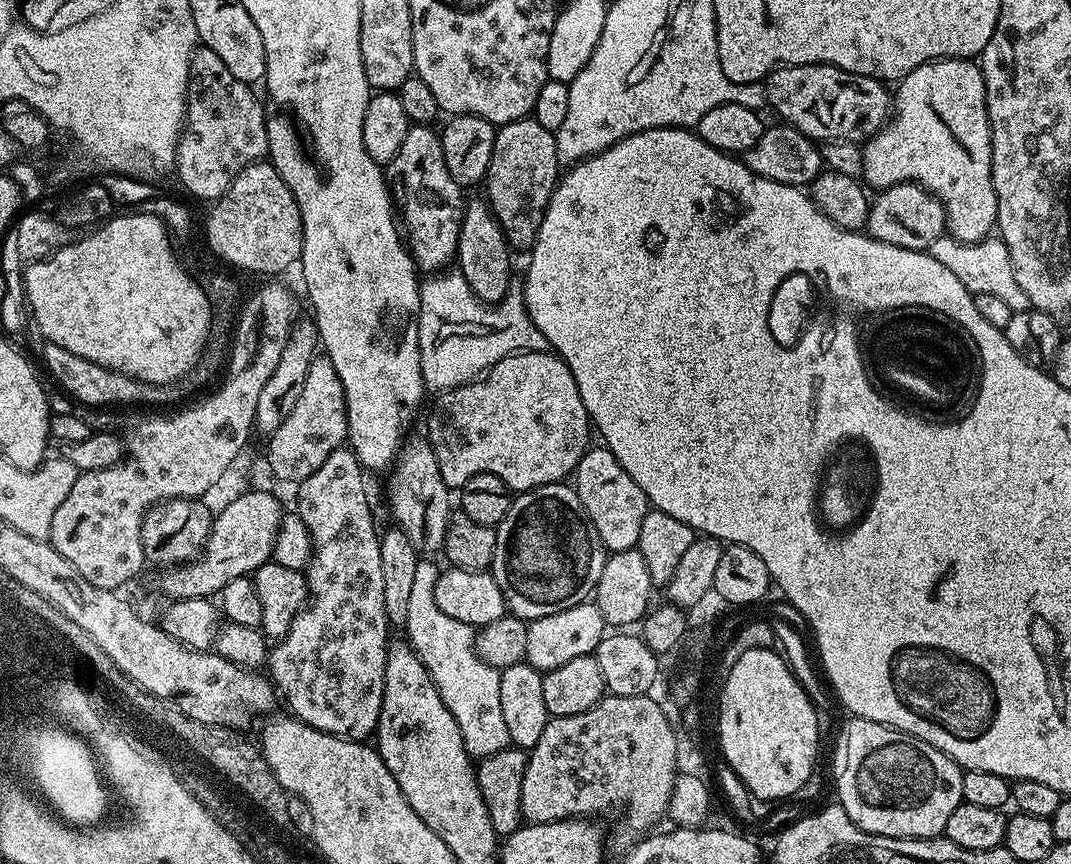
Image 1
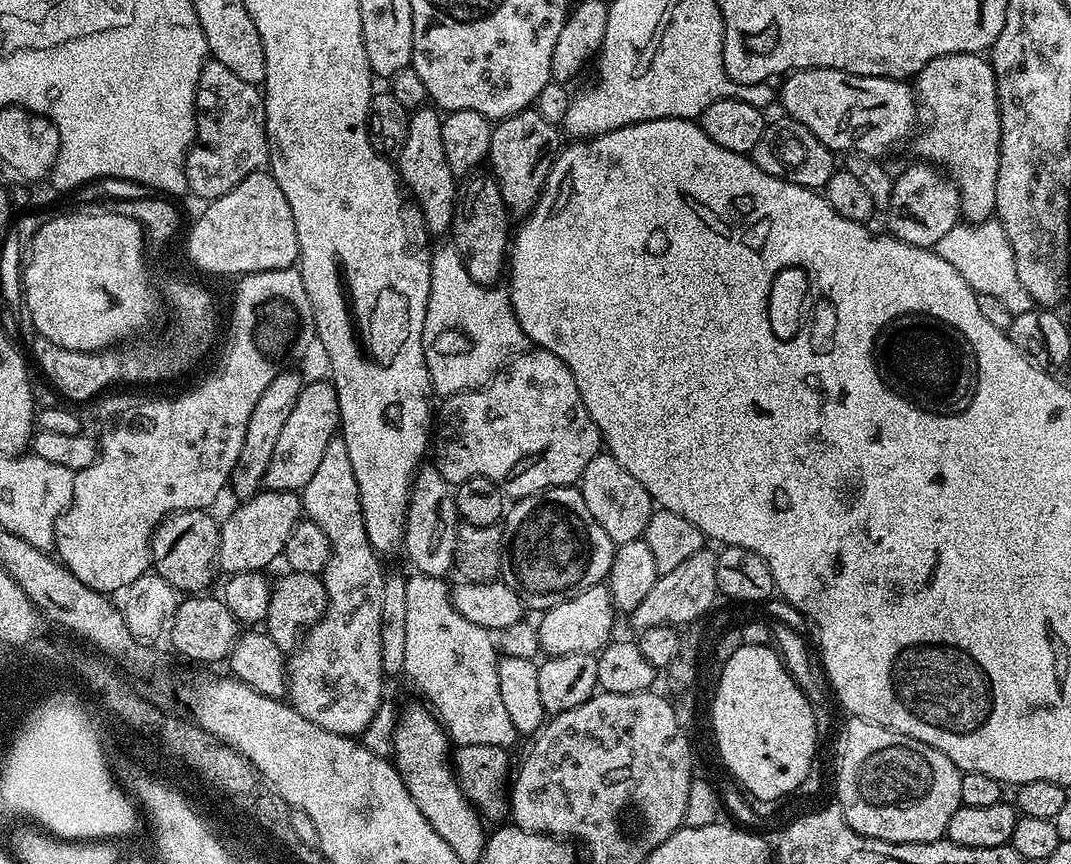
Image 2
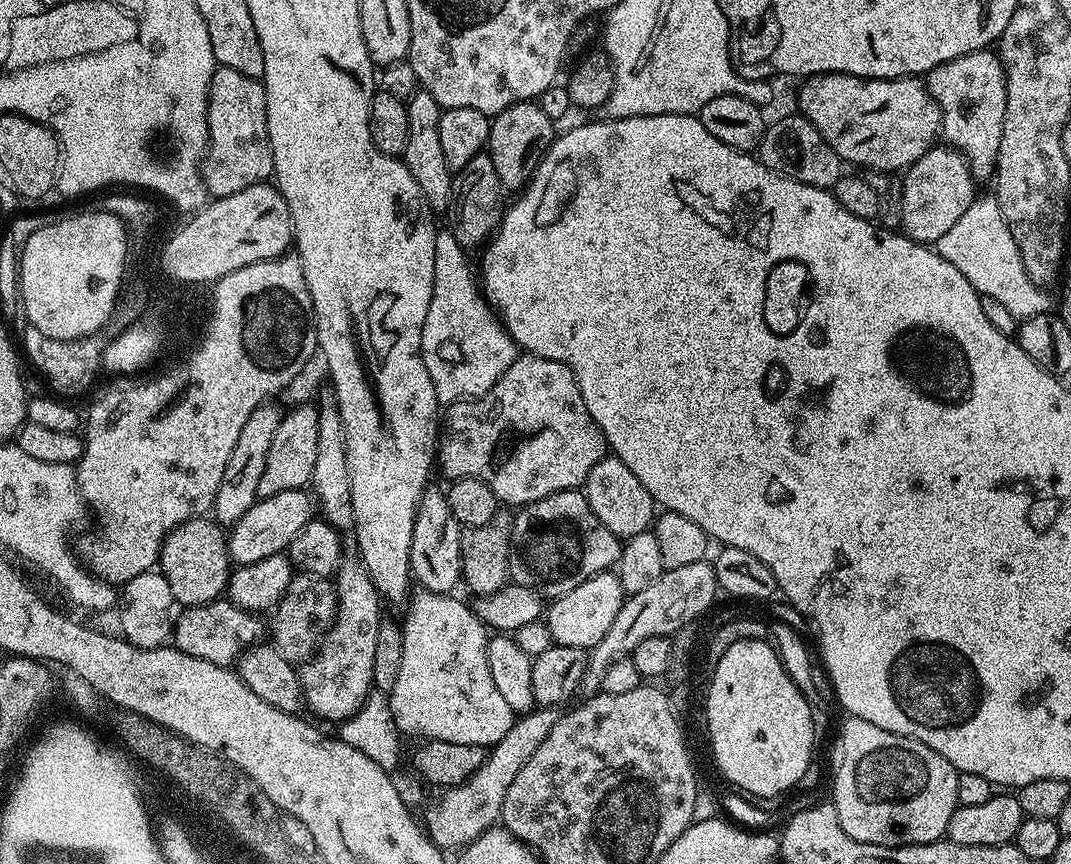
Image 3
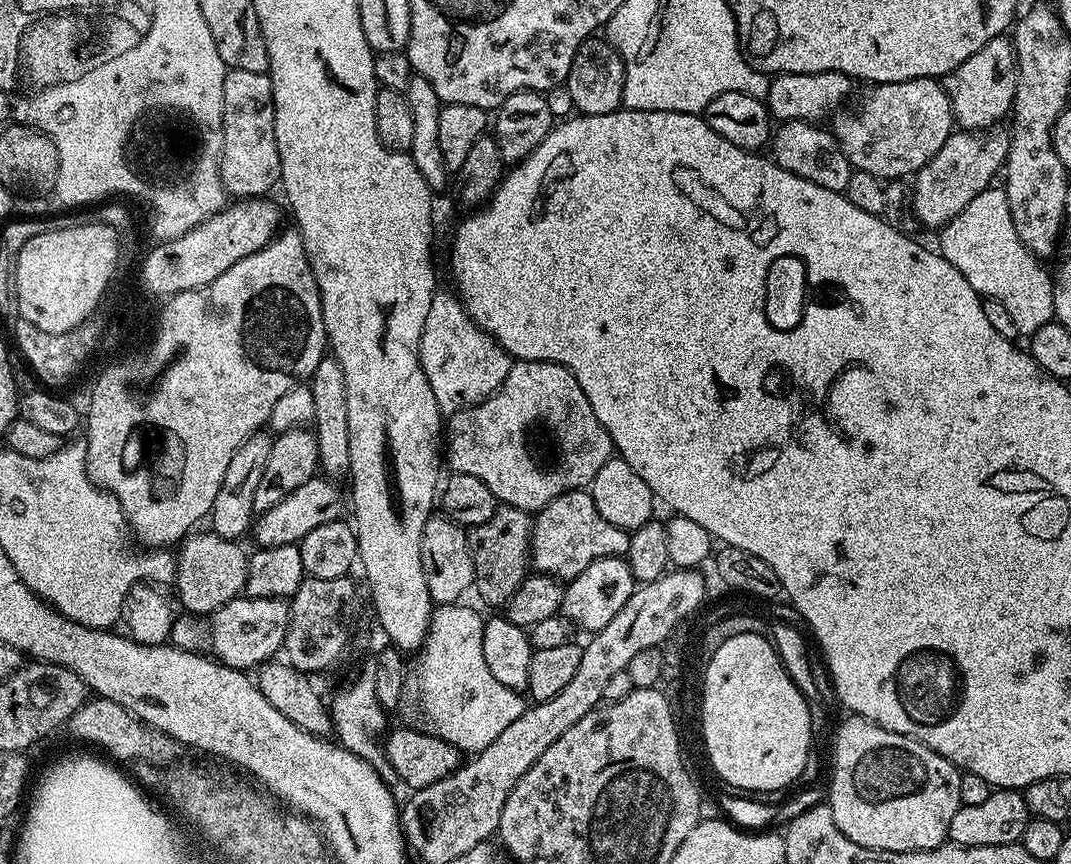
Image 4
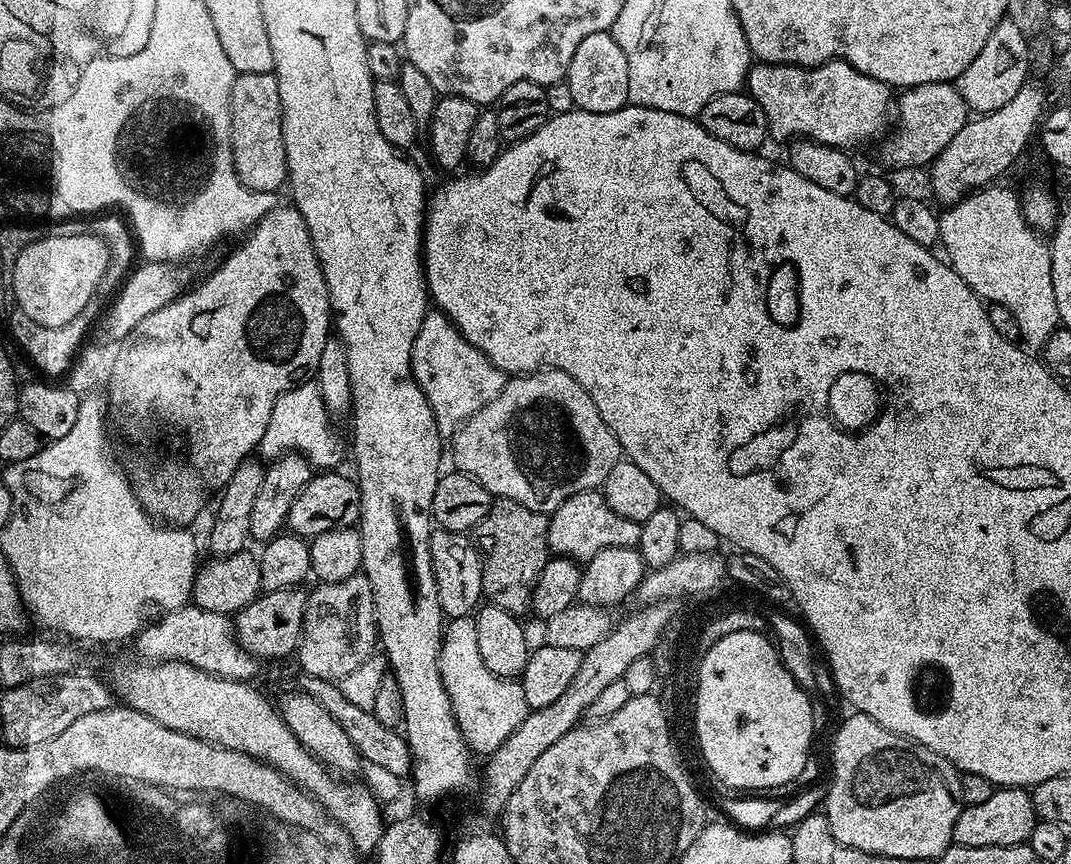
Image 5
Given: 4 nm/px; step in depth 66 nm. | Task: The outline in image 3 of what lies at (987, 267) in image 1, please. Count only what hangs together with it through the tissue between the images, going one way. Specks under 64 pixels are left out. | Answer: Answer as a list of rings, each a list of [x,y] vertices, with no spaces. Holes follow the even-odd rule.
[[[991,195],[983,196],[973,200],[966,214],[962,214],[962,218],[958,218],[958,222],[936,240],[934,251],[946,258],[946,262],[950,262],[950,266],[954,266],[954,270],[958,270],[958,274],[962,274],[962,278],[966,278],[981,296],[1002,302],[1017,322],[1049,311],[1048,296],[1044,293],[1047,291],[1026,274],[1022,254],[1018,254],[1014,234],[1010,234],[1010,226],[998,202]]]

